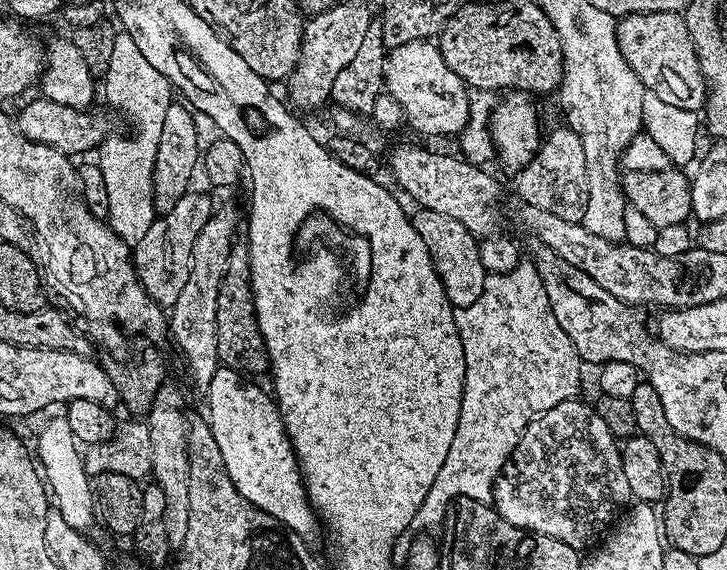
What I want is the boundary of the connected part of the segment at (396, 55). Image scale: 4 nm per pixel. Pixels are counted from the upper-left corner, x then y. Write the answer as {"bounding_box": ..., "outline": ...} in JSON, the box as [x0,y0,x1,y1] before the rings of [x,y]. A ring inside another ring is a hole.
{"bounding_box":[384,40,470,137],"outline":[[[415,40],[414,42],[406,42],[406,46],[398,46],[391,49],[387,53],[386,63],[384,65],[384,87],[388,93],[394,98],[398,98],[398,104],[404,108],[404,118],[407,127],[413,128],[416,132],[421,132],[424,136],[452,136],[455,137],[460,131],[468,125],[468,93],[470,91],[467,84],[462,78],[458,78],[458,74],[454,74],[454,70],[450,70],[450,66],[446,66],[446,58],[442,58],[439,47],[435,43],[428,40]]]}

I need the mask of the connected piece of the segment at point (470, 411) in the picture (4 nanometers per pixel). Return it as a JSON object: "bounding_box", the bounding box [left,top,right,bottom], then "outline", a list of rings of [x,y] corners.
{"bounding_box":[414,262,580,529],"outline":[[[521,262],[509,272],[485,275],[484,289],[478,302],[455,309],[455,313],[466,358],[462,410],[458,414],[458,430],[454,434],[454,442],[450,442],[446,462],[442,462],[442,470],[438,470],[438,478],[434,478],[434,486],[430,486],[416,515],[414,524],[417,529],[443,525],[446,520],[444,507],[448,508],[459,496],[491,501],[492,487],[514,446],[518,446],[526,426],[530,426],[530,422],[546,410],[554,410],[558,402],[573,399],[580,388],[580,353],[574,342],[566,338],[566,330],[558,326],[558,318],[554,318],[554,310],[550,310],[550,298],[546,298],[546,290],[535,263]]]}

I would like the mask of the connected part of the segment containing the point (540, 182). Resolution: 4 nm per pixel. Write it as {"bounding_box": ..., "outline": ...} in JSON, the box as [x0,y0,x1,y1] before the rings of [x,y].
{"bounding_box":[515,126,588,223],"outline":[[[567,126],[556,128],[543,137],[536,156],[515,173],[516,192],[525,204],[533,204],[558,214],[567,222],[581,223],[588,211],[588,171],[586,154],[577,132]]]}

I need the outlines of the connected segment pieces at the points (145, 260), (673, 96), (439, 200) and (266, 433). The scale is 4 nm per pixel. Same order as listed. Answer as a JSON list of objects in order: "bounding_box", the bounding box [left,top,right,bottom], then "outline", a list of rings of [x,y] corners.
[{"bounding_box":[134,190,214,310],"outline":[[[189,190],[182,198],[174,204],[169,212],[157,215],[156,221],[146,230],[145,236],[134,245],[134,263],[136,273],[150,298],[159,304],[161,308],[168,310],[174,302],[178,302],[178,294],[182,294],[182,286],[186,286],[186,281],[190,278],[190,266],[194,258],[194,242],[198,242],[198,234],[202,234],[202,226],[212,216],[214,203],[204,192]]]},{"bounding_box":[616,13,708,113],"outline":[[[681,13],[630,14],[618,20],[616,37],[626,62],[630,62],[630,68],[647,91],[685,110],[699,113],[705,107],[708,85],[704,82],[688,23]]]},{"bounding_box":[392,144,500,238],"outline":[[[416,144],[398,145],[392,152],[392,176],[397,184],[395,187],[401,193],[404,191],[413,200],[413,205],[426,210],[438,210],[438,214],[447,214],[448,217],[462,222],[462,226],[466,226],[466,230],[470,230],[477,238],[493,235],[500,224],[500,184],[487,172],[487,167],[471,164],[459,155],[456,156],[431,152],[430,149],[419,148]]]},{"bounding_box":[206,366,318,538],"outline":[[[221,366],[206,385],[206,419],[218,441],[218,450],[222,450],[222,462],[226,462],[230,482],[234,482],[238,494],[242,494],[246,502],[273,516],[294,535],[311,538],[316,532],[318,517],[308,501],[304,473],[300,471],[300,463],[292,449],[292,439],[284,429],[280,407],[269,393],[267,396],[248,380],[251,379],[242,378],[233,368]]]}]

